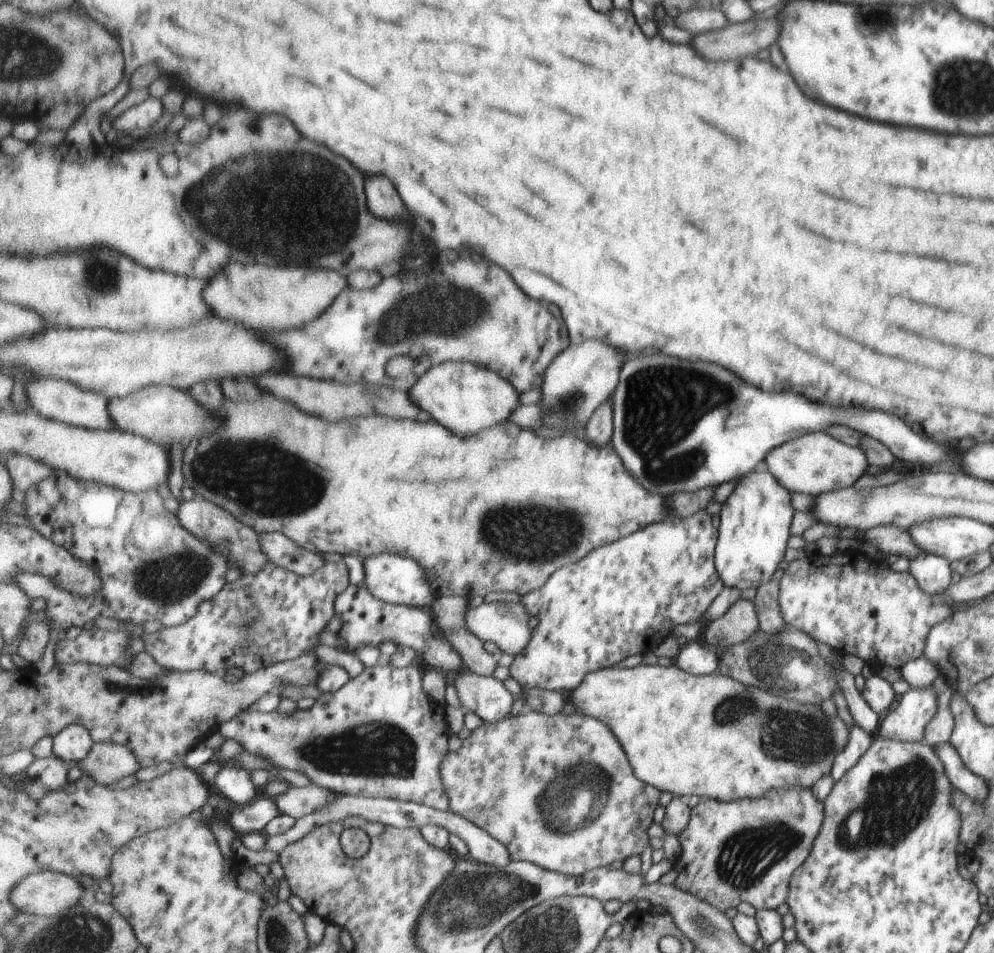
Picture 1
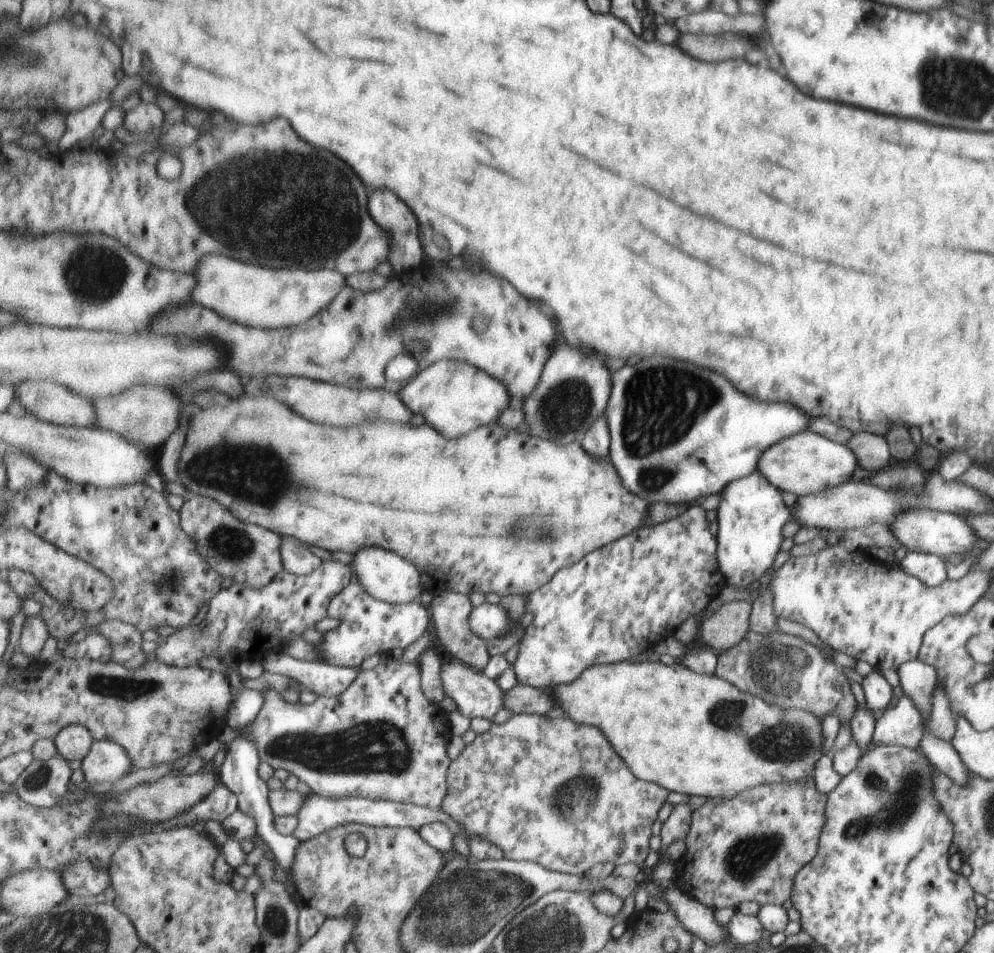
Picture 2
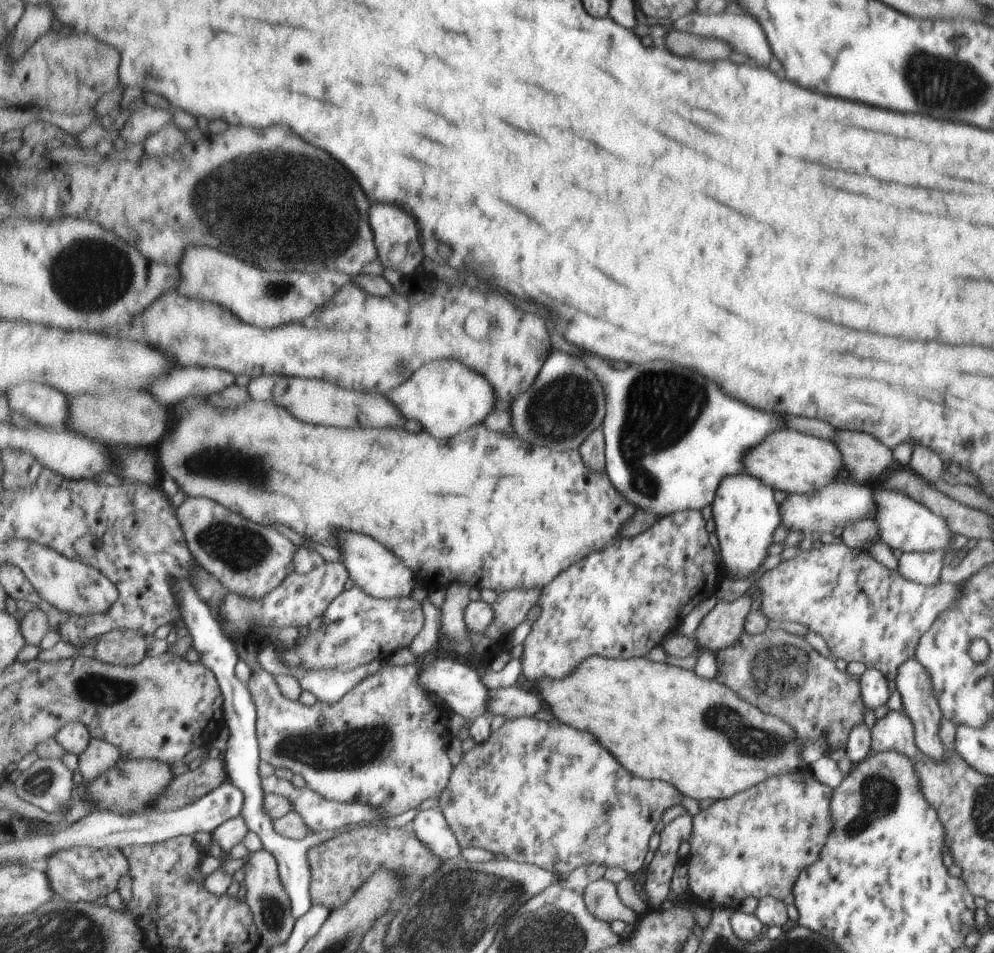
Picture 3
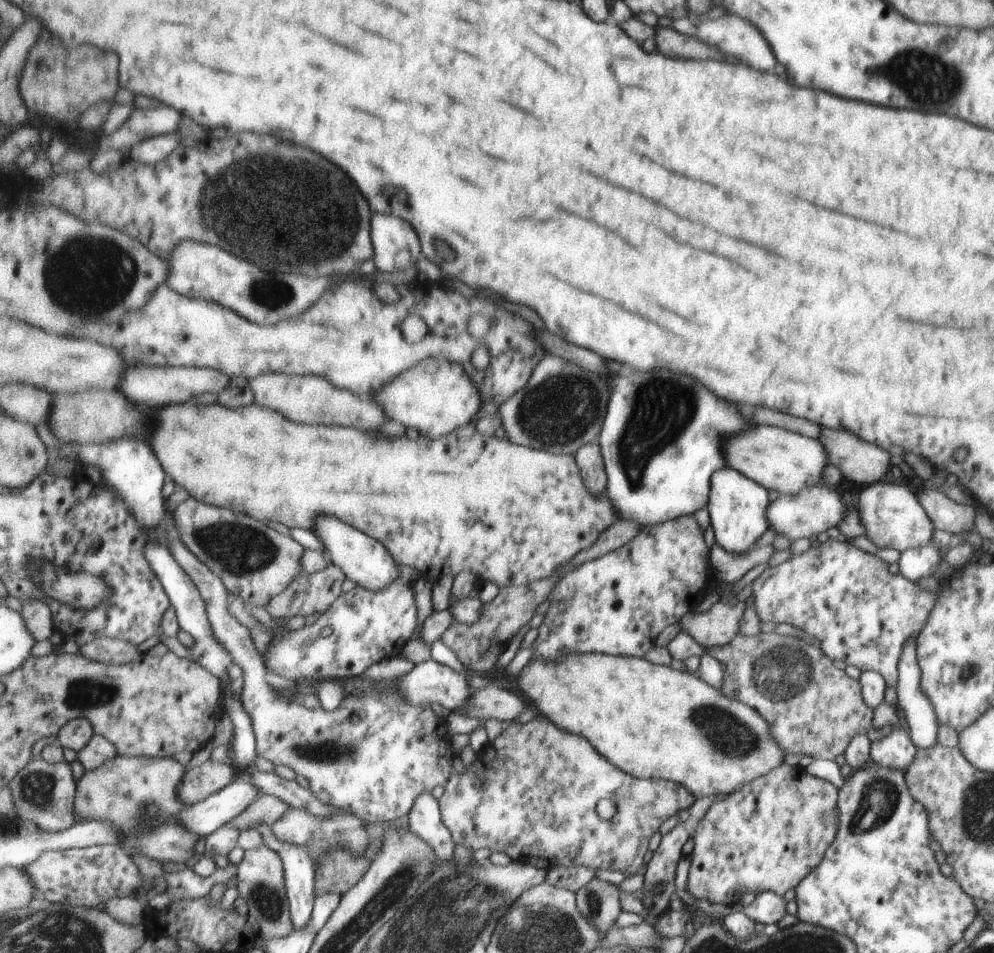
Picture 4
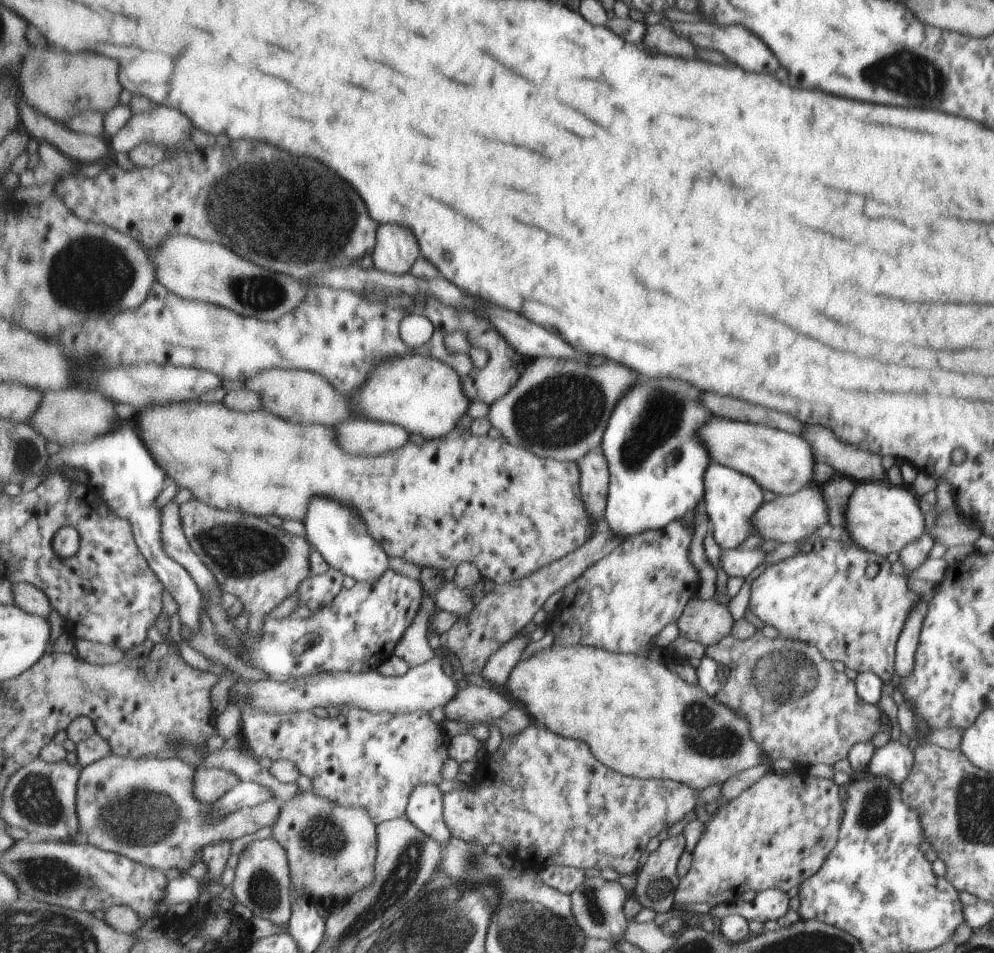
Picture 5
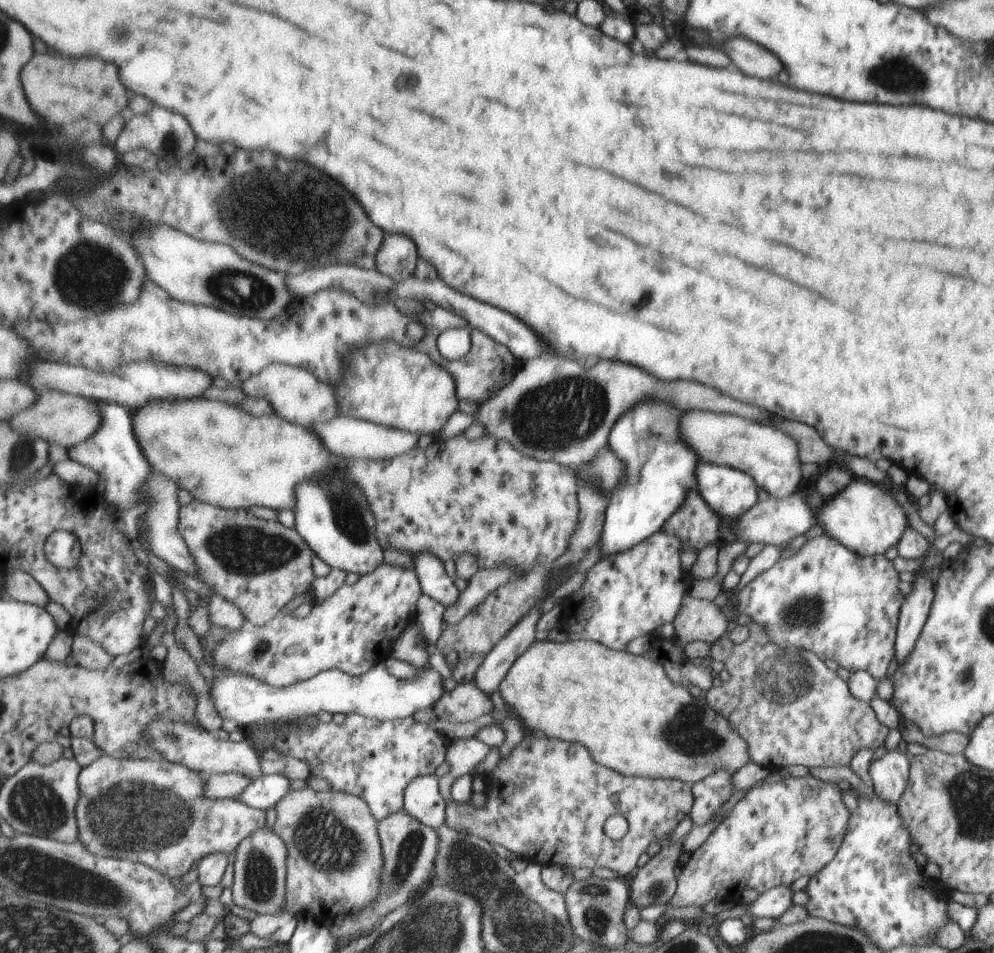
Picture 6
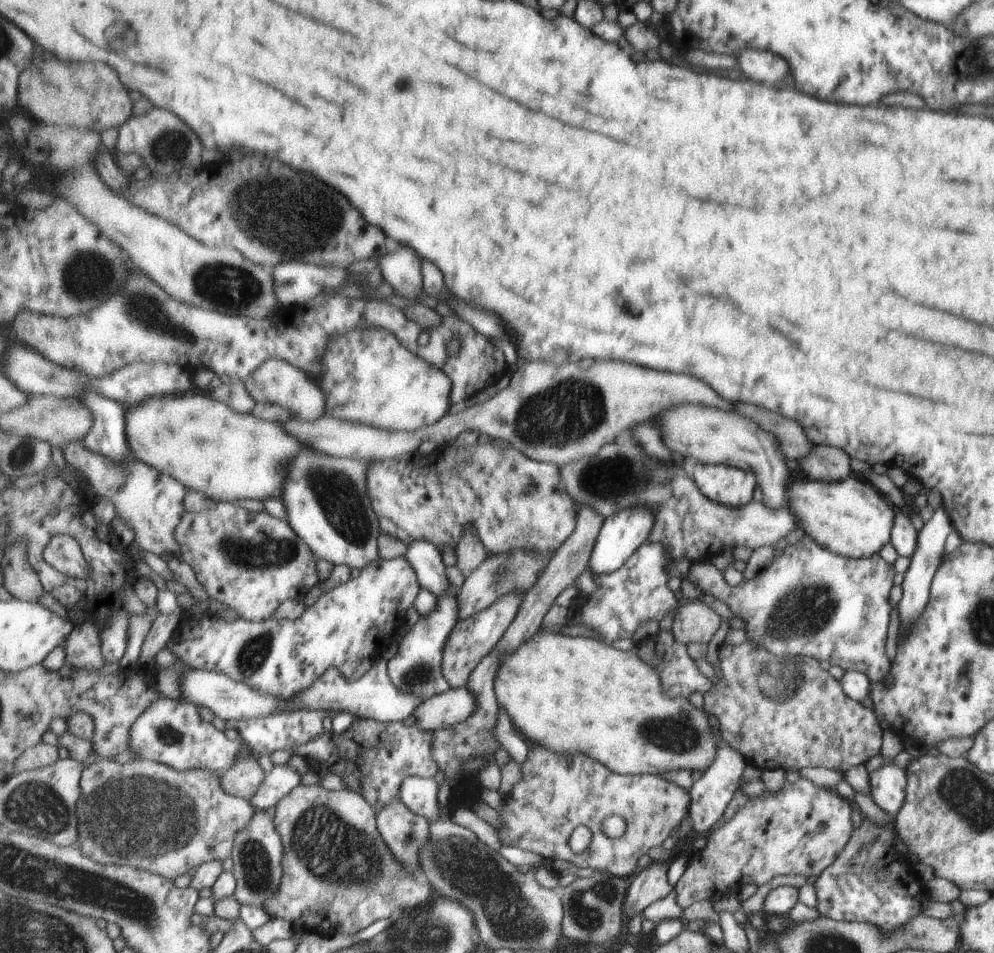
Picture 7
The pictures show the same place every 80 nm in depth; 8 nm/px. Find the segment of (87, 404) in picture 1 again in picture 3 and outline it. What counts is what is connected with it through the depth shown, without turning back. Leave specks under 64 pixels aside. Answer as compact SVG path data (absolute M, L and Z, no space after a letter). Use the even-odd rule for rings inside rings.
M21 382L8 391L10 404L13 410L27 416L36 425L43 425L55 430L65 428L70 414L70 396L52 385L42 383Z

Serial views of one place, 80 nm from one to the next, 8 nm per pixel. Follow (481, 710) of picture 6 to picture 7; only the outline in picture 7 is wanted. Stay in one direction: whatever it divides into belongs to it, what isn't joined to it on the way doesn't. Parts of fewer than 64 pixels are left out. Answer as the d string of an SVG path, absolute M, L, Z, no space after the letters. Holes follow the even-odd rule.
M452 688L427 698L416 709L416 726L435 734L441 728L466 722L476 709L476 697L468 688Z

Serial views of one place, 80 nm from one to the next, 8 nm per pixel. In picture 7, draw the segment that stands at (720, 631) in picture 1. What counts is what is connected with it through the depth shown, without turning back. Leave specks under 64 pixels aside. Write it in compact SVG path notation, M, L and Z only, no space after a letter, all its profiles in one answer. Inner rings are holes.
M700 602L682 606L675 615L671 632L680 644L708 644L724 620L711 607Z

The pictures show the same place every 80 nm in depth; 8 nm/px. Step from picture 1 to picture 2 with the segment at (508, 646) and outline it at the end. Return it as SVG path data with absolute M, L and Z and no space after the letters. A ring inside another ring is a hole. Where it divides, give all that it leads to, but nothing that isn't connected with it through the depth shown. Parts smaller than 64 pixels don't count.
M483 603L474 607L471 625L483 639L504 638L510 635L518 622L502 605Z

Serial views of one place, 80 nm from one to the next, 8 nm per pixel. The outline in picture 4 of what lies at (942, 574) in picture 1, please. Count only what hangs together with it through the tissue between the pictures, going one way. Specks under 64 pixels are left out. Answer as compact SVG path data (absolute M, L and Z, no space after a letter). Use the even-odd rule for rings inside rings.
M930 542L901 552L898 562L900 574L913 581L936 574L936 565L942 560L939 549Z

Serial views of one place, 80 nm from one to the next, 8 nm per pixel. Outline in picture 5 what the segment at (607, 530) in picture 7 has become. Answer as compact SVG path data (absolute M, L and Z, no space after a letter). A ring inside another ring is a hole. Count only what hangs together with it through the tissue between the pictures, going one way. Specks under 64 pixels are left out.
M640 376L640 384L632 388L632 396L628 396L628 400L624 400L624 404L620 404L620 408L616 408L616 414L612 414L608 420L601 444L611 473L605 521L612 534L624 540L648 531L659 531L668 523L686 516L703 500L706 490L706 472L712 460L707 446L698 442L696 430L711 419L708 418L710 412L702 408L702 404L698 402L700 392L692 384L670 378L660 380ZM652 380L656 380L654 384L660 388L654 398L652 398Z

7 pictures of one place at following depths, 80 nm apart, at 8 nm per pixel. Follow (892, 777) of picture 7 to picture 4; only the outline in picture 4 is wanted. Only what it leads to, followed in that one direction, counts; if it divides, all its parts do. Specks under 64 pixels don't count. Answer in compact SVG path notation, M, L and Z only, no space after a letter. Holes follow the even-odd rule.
M899 726L898 728L890 730L890 735L884 733L880 740L871 743L871 762L874 765L886 767L895 771L905 771L912 763L917 753L917 748L908 737L908 734Z

